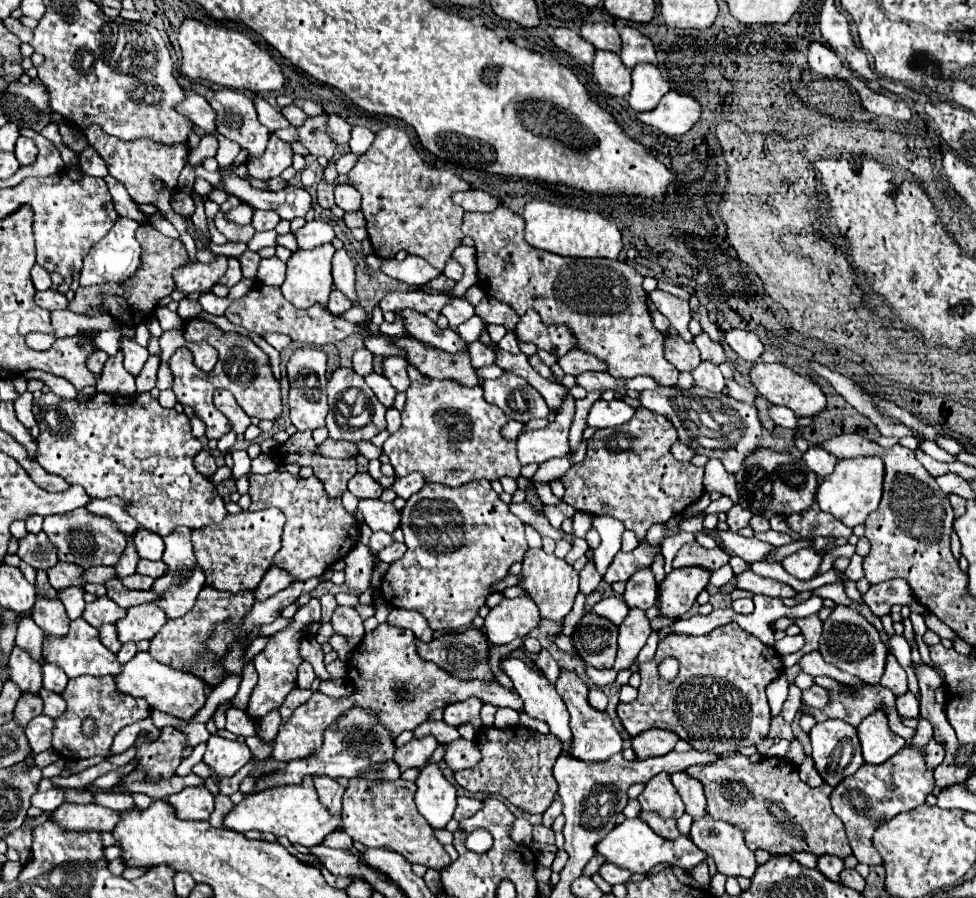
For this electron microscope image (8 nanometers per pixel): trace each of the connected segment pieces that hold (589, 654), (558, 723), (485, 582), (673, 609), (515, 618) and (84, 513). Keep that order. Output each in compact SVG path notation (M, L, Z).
M586 614L572 634L580 658L594 668L612 668L616 660L618 628L606 618Z
M516 658L504 660L502 670L504 670L504 674L508 674L512 678L514 688L524 702L524 712L534 720L546 722L550 726L550 734L554 734L562 742L562 750L570 750L570 724L568 724L570 716L566 712L566 706L562 704L562 698L556 694L554 686L546 680L546 676L536 674L530 666L526 666L522 660L516 660Z
M474 480L458 488L424 484L420 492L406 500L400 528L408 550L400 560L390 564L380 590L392 608L420 612L432 630L458 630L470 626L474 616L478 616L478 610L492 594L492 584L504 580L510 566L514 562L522 562L528 550L524 524L508 510L508 504L500 500L488 480Z
M702 566L674 568L662 582L662 594L658 606L664 616L678 618L682 616L696 600L696 596L706 588L710 580L710 570Z
M504 598L484 618L486 636L492 644L508 644L516 638L528 636L538 626L540 614L534 600L528 598Z
M84 508L66 512L66 514L50 514L44 518L44 528L42 528L52 544L58 548L58 560L62 562L74 562L82 568L92 568L92 566L114 566L126 548L126 536L116 528L114 522L94 516Z

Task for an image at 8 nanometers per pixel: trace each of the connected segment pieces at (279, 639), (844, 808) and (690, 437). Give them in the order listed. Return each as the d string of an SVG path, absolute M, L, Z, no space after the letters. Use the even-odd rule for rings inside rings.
M312 598L306 606L300 606L298 612L294 614L294 622L292 626L288 626L286 630L276 632L270 642L266 644L266 648L254 656L254 666L258 672L258 684L254 686L254 692L250 696L250 704L248 704L248 712L256 718L266 716L270 710L280 708L280 704L284 702L284 698L296 688L296 670L302 664L300 652L298 652L298 642L304 636L302 628L310 622L320 620L320 602L316 598Z
M910 746L896 752L884 764L878 764L878 766L862 764L856 774L842 780L842 784L838 784L832 790L832 810L844 822L852 854L858 858L858 862L864 862L868 866L882 864L878 850L872 846L874 828L884 820L896 816L898 812L924 804L926 796L932 790L934 790L932 772L926 768L922 754Z
M694 386L694 388L690 388L690 390L678 390L678 388L658 388L658 390L654 390L654 392L652 392L652 390L644 390L644 392L640 394L640 402L642 402L644 408L666 416L666 418L674 424L674 428L678 430L678 440L680 440L682 444L692 446L696 454L706 454L708 458L720 460L720 462L724 464L724 468L726 468L728 472L732 472L732 474L738 472L738 470L742 468L746 456L750 456L750 452L756 452L756 448L760 446L762 424L760 424L760 420L758 420L756 408L754 408L752 404L744 404L744 402L738 402L738 400L734 400L734 398L726 398L726 396L722 396L722 394L714 396L712 392L706 392L704 388L698 388L698 386ZM702 440L718 440L716 446L722 444L722 446L730 446L730 448L726 448L726 450L704 448L704 446L702 446Z

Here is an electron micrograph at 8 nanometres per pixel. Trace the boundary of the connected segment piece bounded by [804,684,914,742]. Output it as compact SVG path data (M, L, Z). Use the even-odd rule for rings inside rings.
M866 684L862 690L856 690L856 696L846 696L846 694L838 694L838 692L832 692L832 698L830 698L830 704L822 710L816 710L816 708L804 708L804 712L810 712L816 716L816 720L828 720L828 718L840 718L852 726L858 726L870 712L878 710L880 704L884 704L884 712L888 716L888 722L890 722L890 728L894 734L902 736L906 742L910 742L914 738L914 730L904 726L900 716L896 714L896 696L882 688L882 686L870 686Z

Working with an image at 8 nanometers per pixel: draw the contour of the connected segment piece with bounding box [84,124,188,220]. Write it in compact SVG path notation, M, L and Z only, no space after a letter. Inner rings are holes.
M96 124L86 128L84 134L88 138L88 144L92 144L96 148L96 152L104 158L104 162L110 170L110 176L114 176L116 180L120 180L126 186L128 194L132 196L132 200L136 204L156 204L158 210L162 212L162 216L166 216L170 220L176 216L176 212L170 208L170 198L176 192L176 180L178 180L180 170L184 168L184 156L188 150L186 144L164 146L164 144L156 144L156 142L144 140L144 138L134 140L134 142L124 142L124 140L104 134L102 128ZM152 178L164 180L168 184L168 192L156 192L152 186Z

